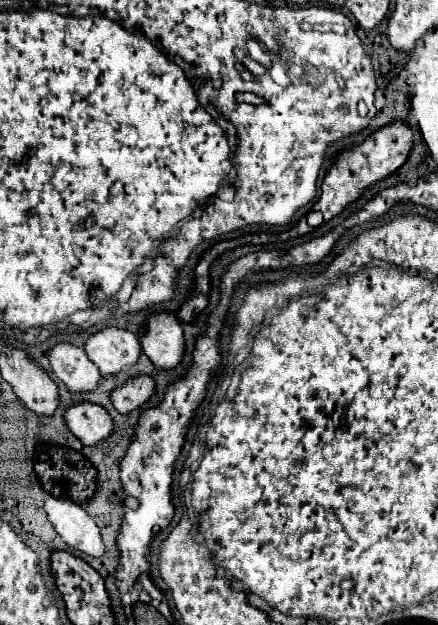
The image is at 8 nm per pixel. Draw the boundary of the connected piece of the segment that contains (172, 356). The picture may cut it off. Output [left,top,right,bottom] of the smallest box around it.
[139,314,183,370]

